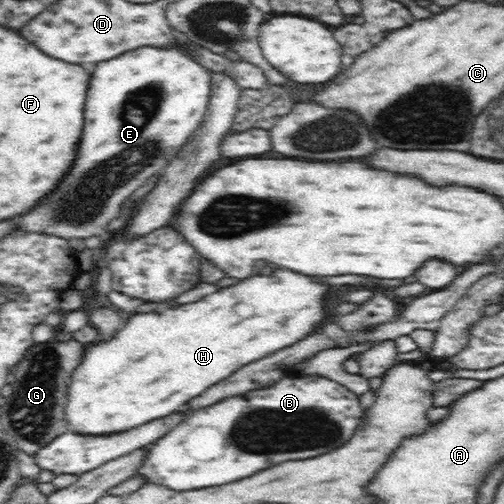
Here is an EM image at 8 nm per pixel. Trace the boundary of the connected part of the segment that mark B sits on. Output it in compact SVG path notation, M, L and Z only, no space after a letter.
M318 375L284 377L262 390L250 390L212 406L193 410L184 422L177 424L153 445L147 446L134 475L141 476L143 482L165 486L176 492L236 482L274 464L320 456L342 446L352 438L353 430L360 426L362 417L358 398L345 386Z

